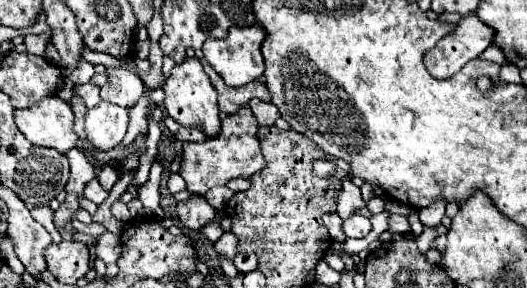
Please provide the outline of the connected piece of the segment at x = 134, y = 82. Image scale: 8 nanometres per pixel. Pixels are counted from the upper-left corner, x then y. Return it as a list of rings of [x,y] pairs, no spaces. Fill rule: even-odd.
[[[124,67],[108,69],[108,75],[110,83],[100,89],[100,97],[122,107],[134,107],[144,93],[142,79]]]

